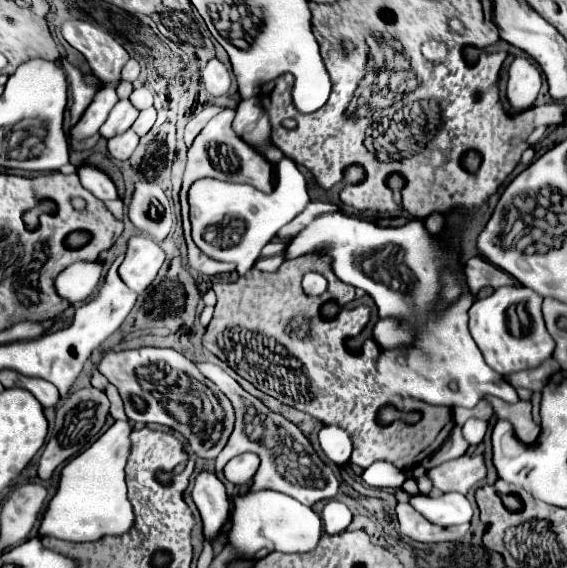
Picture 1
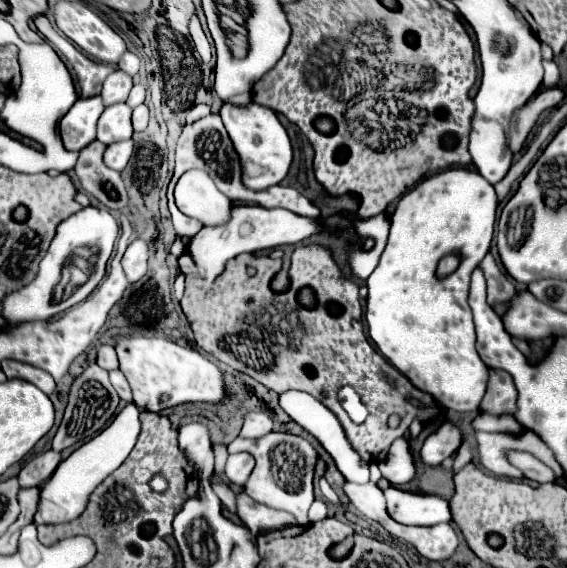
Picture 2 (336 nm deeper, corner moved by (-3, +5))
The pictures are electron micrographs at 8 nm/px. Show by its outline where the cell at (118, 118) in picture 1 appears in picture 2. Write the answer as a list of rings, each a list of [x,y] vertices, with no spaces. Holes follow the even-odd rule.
[[[128,104],[108,106],[98,120],[98,140],[102,144],[112,144],[118,140],[132,138],[132,108]]]

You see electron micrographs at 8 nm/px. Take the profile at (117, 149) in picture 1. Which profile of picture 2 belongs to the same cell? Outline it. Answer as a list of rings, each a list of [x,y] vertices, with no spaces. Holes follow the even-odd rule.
[[[122,140],[122,142],[114,142],[106,148],[104,152],[104,162],[108,168],[114,168],[118,172],[122,172],[132,156],[134,150],[134,142],[132,140]]]

